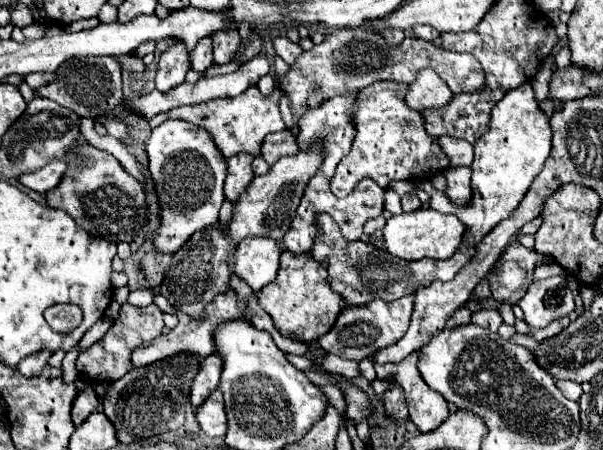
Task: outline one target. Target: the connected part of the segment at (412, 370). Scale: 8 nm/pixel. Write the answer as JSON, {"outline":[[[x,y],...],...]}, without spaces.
{"outline":[[[419,352],[401,360],[401,364],[375,364],[377,378],[389,378],[399,384],[407,398],[409,418],[421,432],[431,432],[449,416],[445,398],[439,392],[433,392],[419,374],[417,368]]]}

